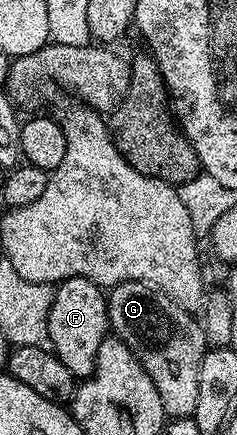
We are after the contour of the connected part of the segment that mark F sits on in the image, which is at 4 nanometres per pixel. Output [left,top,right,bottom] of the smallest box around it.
[47,277,109,380]

